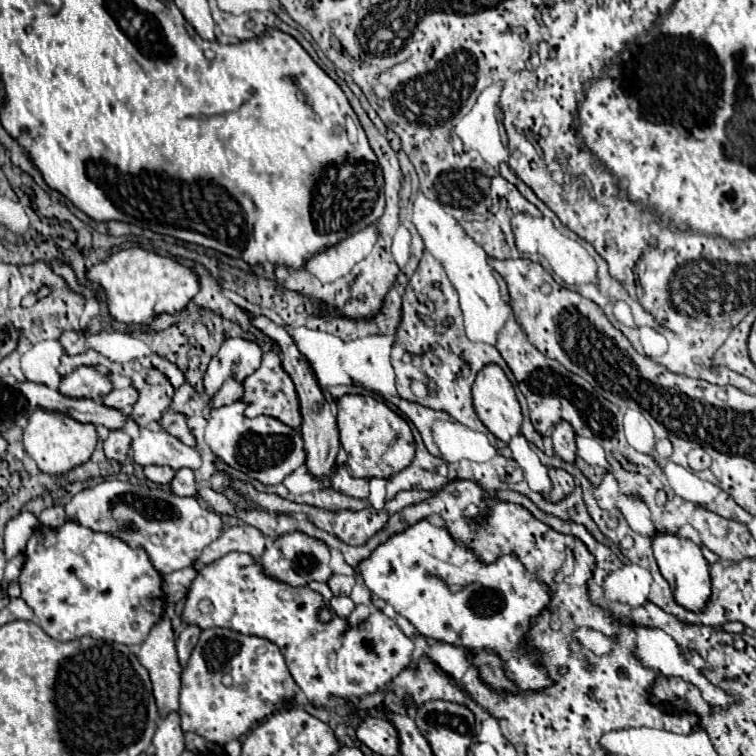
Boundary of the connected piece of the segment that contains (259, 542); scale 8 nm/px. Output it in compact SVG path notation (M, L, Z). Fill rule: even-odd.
M249 525L231 527L231 529L223 531L217 541L213 541L209 547L203 549L203 553L193 561L193 567L197 571L201 571L203 567L207 567L213 561L221 559L223 555L227 555L229 551L243 551L243 553L251 555L255 561L259 561L259 557L265 551L265 537L261 535L261 531L257 531L255 527L249 527Z

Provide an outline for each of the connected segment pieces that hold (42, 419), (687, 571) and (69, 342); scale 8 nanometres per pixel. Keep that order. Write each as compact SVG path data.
M33 411L29 417L29 425L23 429L23 447L29 457L37 463L37 467L47 475L65 475L73 467L89 461L91 453L97 445L97 431L95 425L83 425L75 419L61 415L61 413L49 413L49 411Z
M657 533L653 537L653 551L657 565L661 569L661 575L671 585L675 603L681 605L687 611L701 613L711 597L711 577L709 577L709 563L703 557L701 549L689 541L689 539L677 539L677 535L671 533Z
M65 331L59 337L59 343L63 345L67 355L77 355L77 353L87 351L87 347L85 347L85 343L81 343L81 335L77 331Z

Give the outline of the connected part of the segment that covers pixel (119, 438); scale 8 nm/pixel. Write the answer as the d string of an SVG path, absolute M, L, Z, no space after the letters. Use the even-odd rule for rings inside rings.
M113 429L109 433L109 437L103 441L103 449L105 449L107 459L119 461L119 463L125 461L127 453L129 453L129 445L131 445L131 437L119 429Z

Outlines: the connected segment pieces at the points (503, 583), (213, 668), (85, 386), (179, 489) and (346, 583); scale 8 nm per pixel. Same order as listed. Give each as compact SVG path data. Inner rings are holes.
M423 519L379 545L373 555L361 563L359 577L373 595L381 597L399 615L409 619L421 635L459 647L495 651L505 663L507 677L515 681L517 687L545 687L545 683L549 683L549 679L541 675L541 667L533 667L533 655L521 655L521 647L517 647L533 619L545 609L545 603L549 603L549 589L541 587L535 579L529 579L515 555L505 555L497 559L497 563L485 565L467 547L455 545L445 527L435 527ZM445 579L461 579L467 583L463 587L445 587Z
M207 629L201 631L199 643L193 649L189 665L181 675L181 709L179 709L181 727L183 731L193 731L209 739L215 745L213 755L217 755L227 741L239 739L241 735L249 733L249 729L257 727L257 723L261 723L267 715L281 709L279 701L291 699L297 693L299 687L289 675L285 659L275 643L269 643L267 639L253 637L253 635L241 635L229 629ZM221 673L227 673L231 683L223 683Z
M77 367L71 375L61 379L57 391L61 391L61 395L73 397L73 399L83 397L83 399L101 401L111 391L111 383L109 383L107 375L97 373L93 367Z
M183 467L183 469L177 469L175 471L175 477L171 479L171 491L175 495L181 495L181 497L195 497L197 489L195 489L195 479L193 479L193 471Z
M333 575L327 581L329 589L333 591L333 595L349 595L351 587L355 585L355 577L345 577L345 575Z

